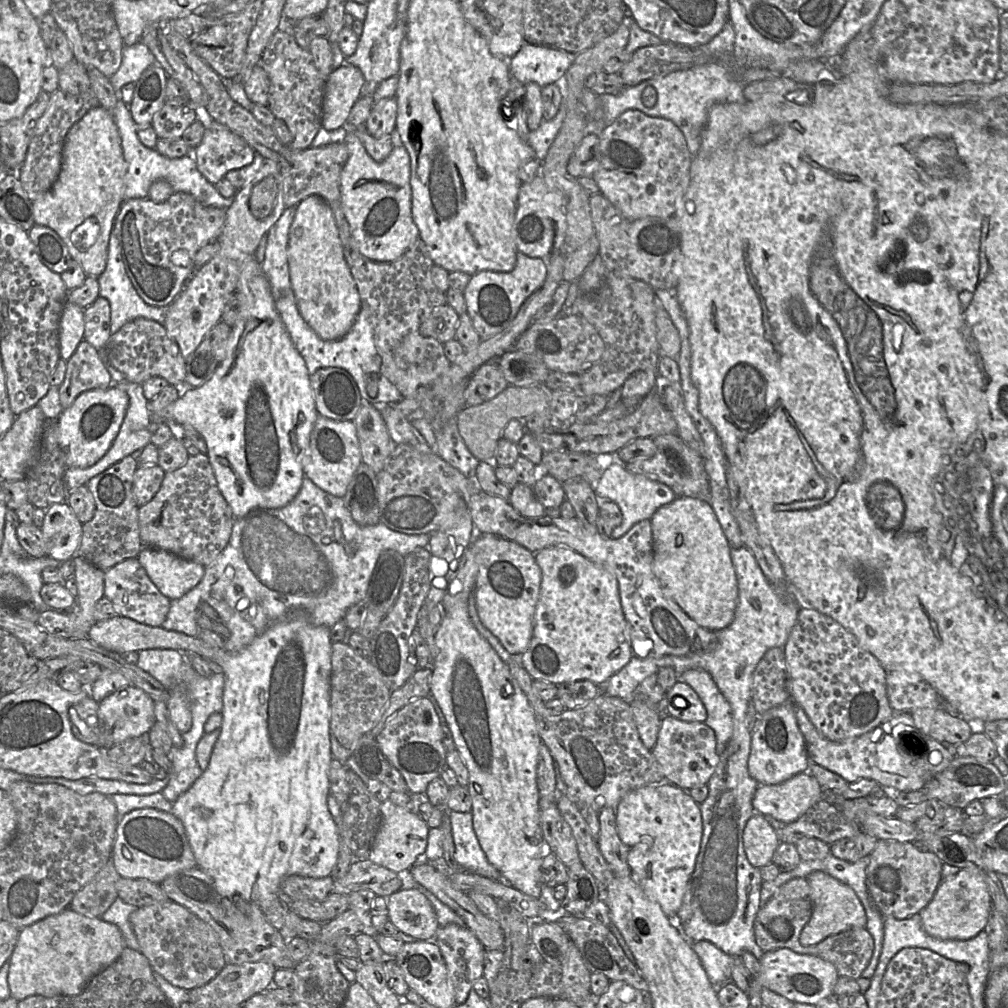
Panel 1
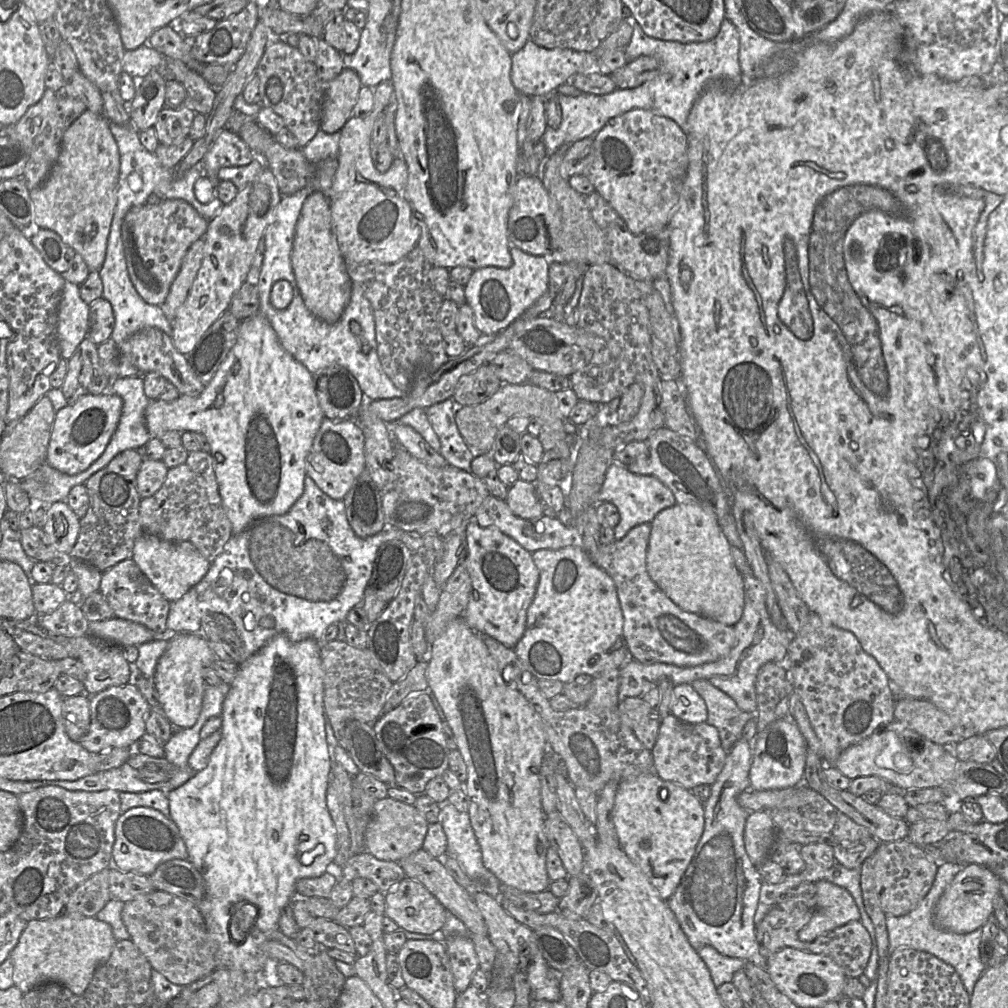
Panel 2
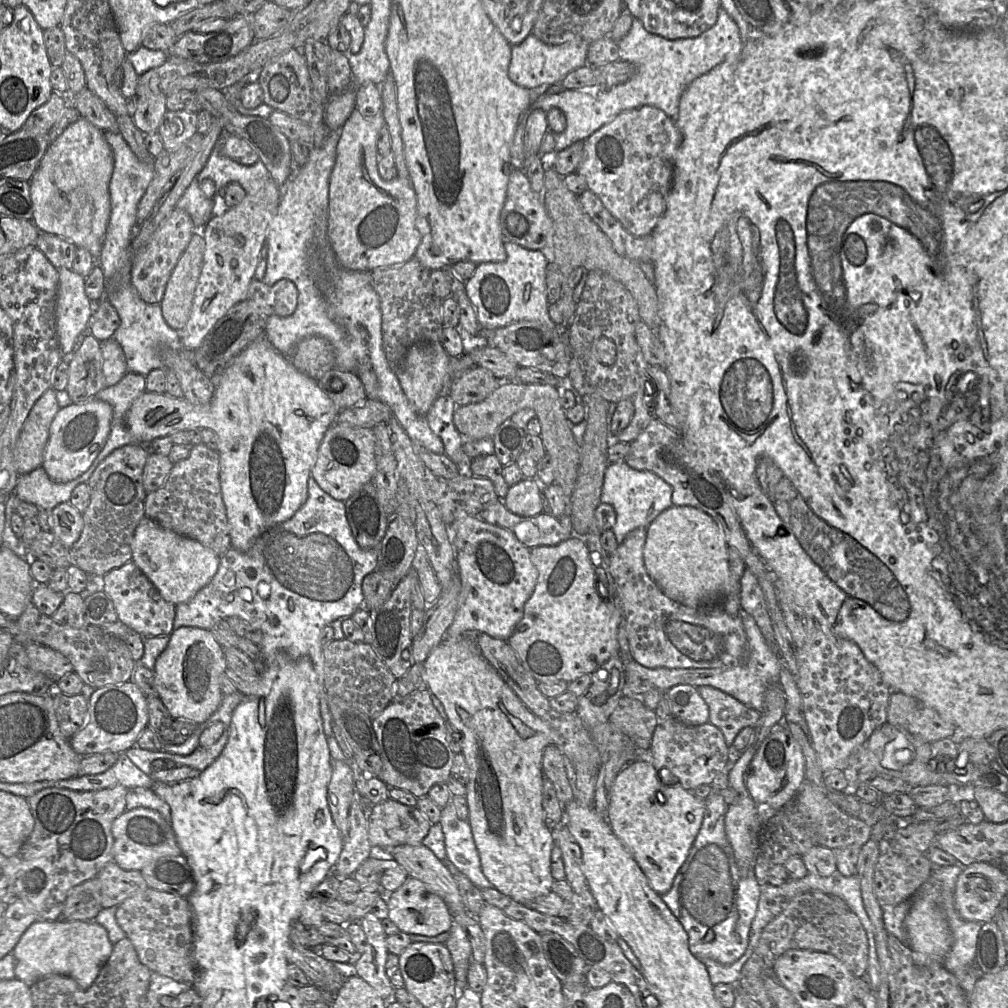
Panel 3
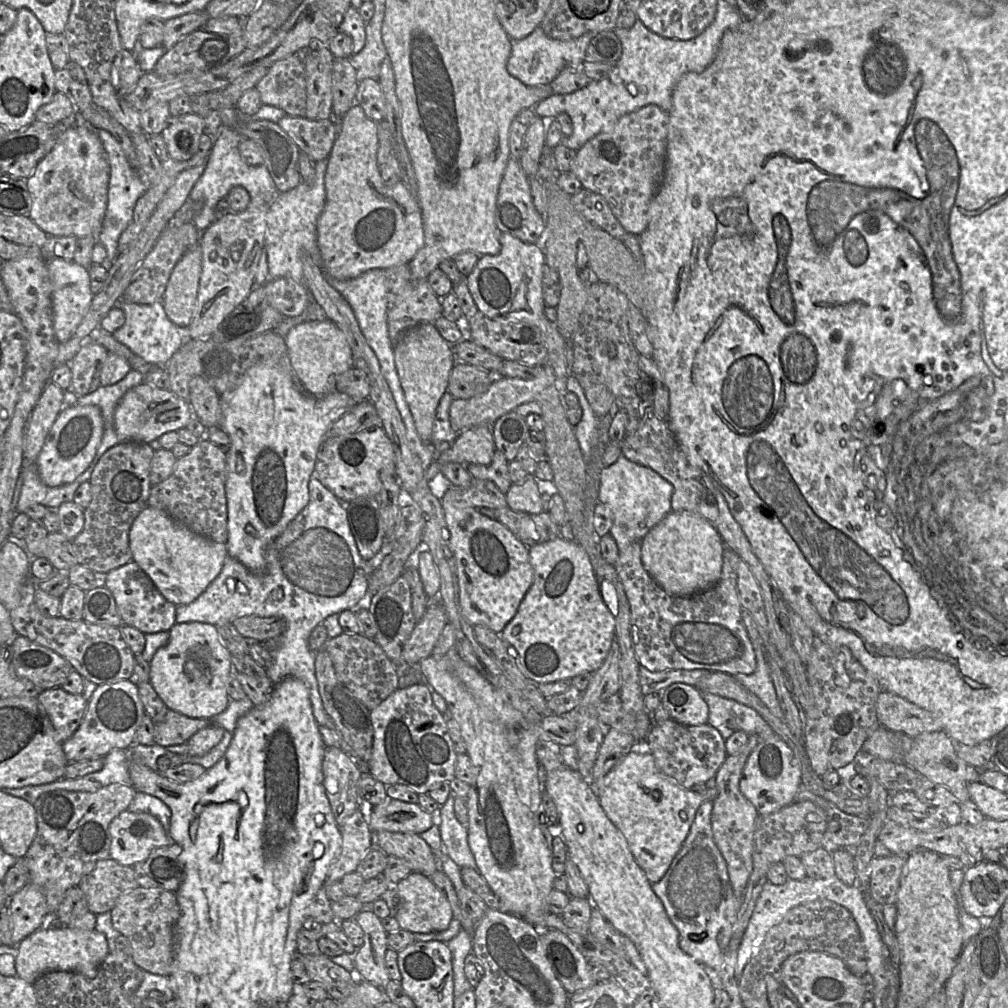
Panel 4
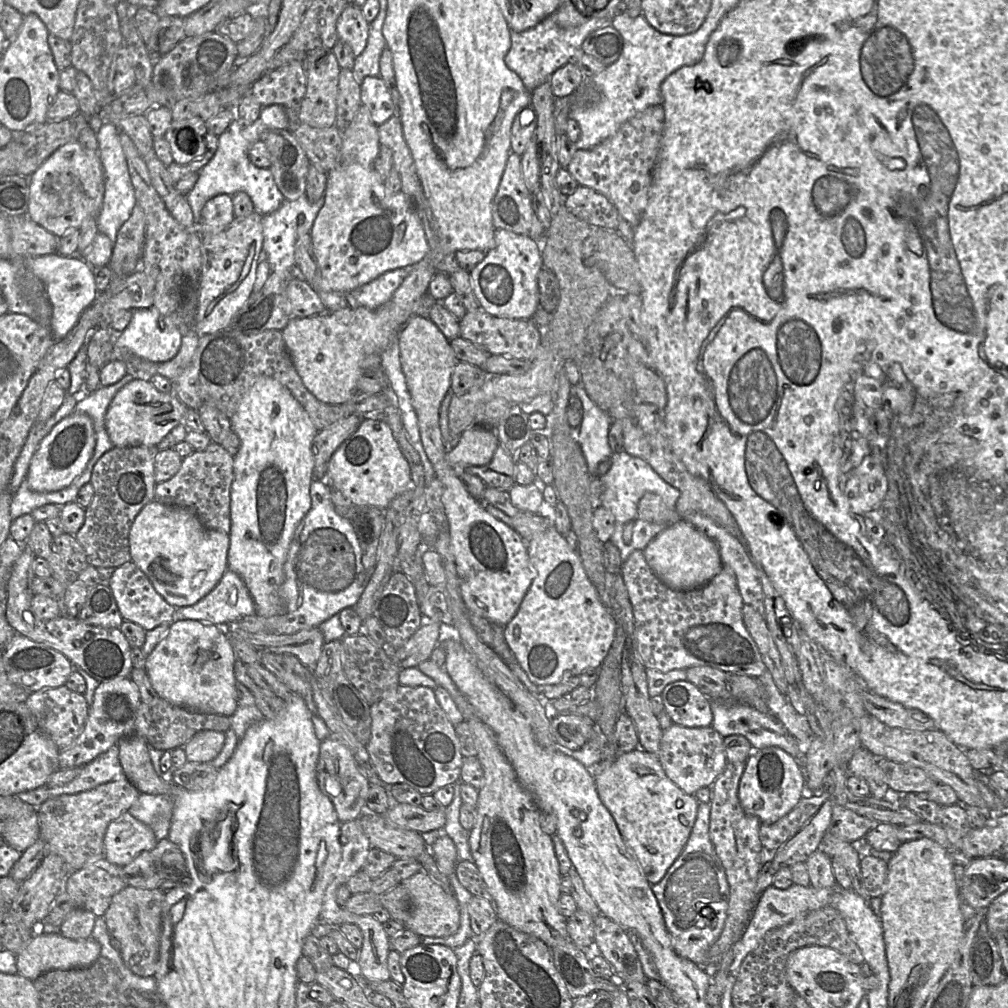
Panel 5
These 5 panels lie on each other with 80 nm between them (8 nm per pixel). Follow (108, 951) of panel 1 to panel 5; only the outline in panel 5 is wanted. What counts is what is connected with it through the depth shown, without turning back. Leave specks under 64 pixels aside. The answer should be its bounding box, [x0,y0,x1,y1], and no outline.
[16,933,101,981]

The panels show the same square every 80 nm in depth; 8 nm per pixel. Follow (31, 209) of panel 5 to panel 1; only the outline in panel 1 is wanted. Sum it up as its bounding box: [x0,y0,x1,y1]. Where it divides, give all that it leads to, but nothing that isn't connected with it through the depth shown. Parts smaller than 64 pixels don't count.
[32,106,126,278]

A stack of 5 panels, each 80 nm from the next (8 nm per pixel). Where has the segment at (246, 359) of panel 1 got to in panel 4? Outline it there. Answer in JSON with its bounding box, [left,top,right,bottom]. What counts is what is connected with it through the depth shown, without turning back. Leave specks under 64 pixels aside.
[114,363,358,573]

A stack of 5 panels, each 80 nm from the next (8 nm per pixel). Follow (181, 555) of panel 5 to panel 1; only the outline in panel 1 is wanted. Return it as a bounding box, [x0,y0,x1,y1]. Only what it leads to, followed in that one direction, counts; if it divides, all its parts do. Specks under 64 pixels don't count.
[137,547,205,600]

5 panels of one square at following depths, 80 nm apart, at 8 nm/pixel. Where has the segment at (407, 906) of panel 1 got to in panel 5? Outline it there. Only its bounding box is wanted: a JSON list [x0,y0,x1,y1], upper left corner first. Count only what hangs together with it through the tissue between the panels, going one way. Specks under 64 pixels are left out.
[402,871,460,937]

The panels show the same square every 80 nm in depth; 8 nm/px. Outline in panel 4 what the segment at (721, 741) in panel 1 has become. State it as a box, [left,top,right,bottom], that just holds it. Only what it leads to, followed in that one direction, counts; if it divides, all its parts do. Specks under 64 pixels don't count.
[702,693,775,742]

